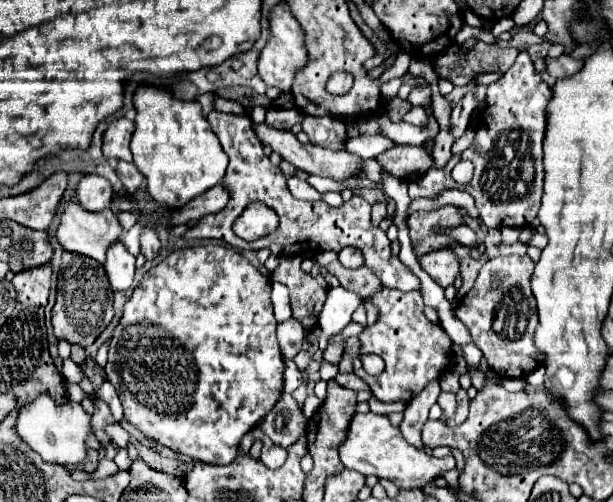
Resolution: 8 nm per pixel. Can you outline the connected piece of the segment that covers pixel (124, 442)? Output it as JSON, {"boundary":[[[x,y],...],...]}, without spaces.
{"boundary":[[[114,423],[114,425],[108,425],[104,431],[106,431],[108,439],[110,439],[110,441],[116,441],[116,443],[118,443],[122,449],[128,449],[128,445],[132,443],[130,435],[128,435],[128,433],[126,433],[126,431],[124,431],[124,429],[118,425],[118,423]]]}

